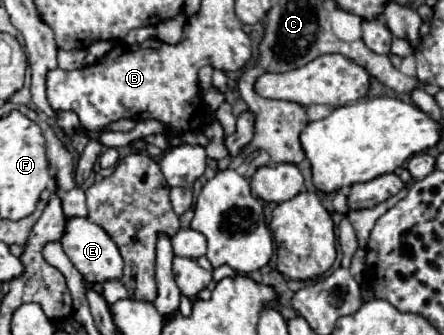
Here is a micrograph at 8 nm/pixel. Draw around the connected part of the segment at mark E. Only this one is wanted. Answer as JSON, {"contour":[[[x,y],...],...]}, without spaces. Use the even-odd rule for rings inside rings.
{"contour":[[[66,217],[60,245],[64,253],[68,255],[68,259],[72,261],[72,265],[84,275],[86,281],[94,283],[94,281],[110,281],[110,279],[122,277],[124,261],[120,257],[116,243],[110,239],[110,235],[100,225],[96,225],[88,217]]]}

